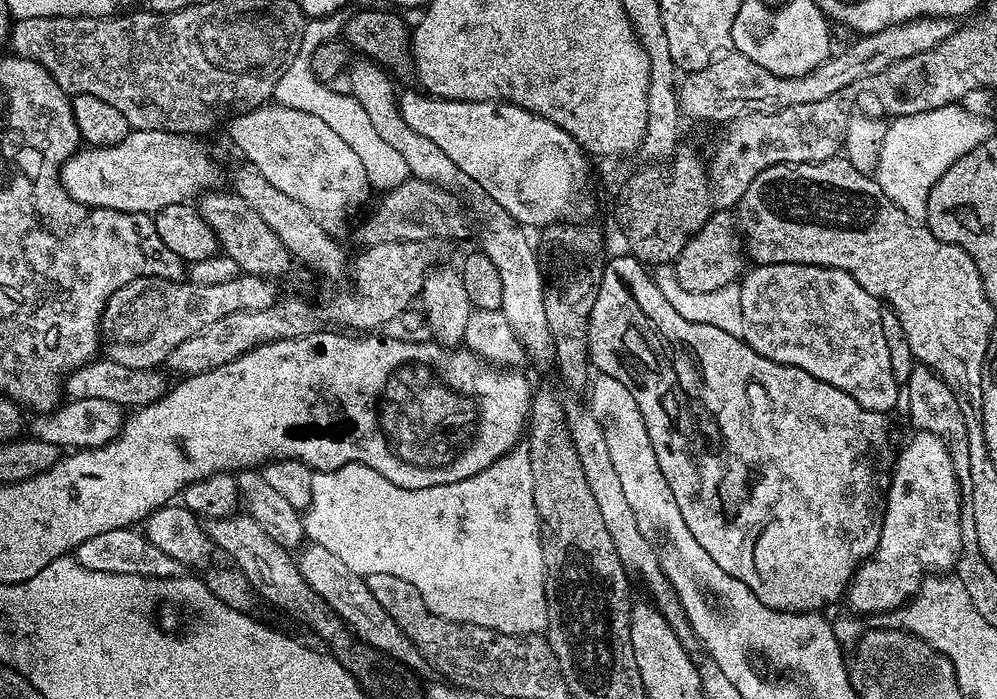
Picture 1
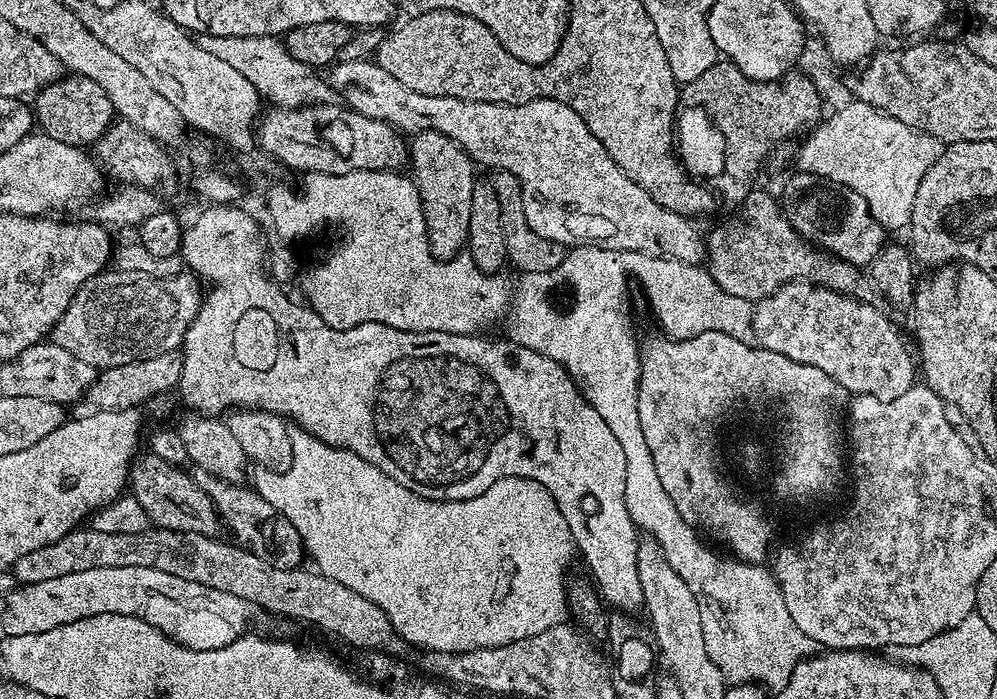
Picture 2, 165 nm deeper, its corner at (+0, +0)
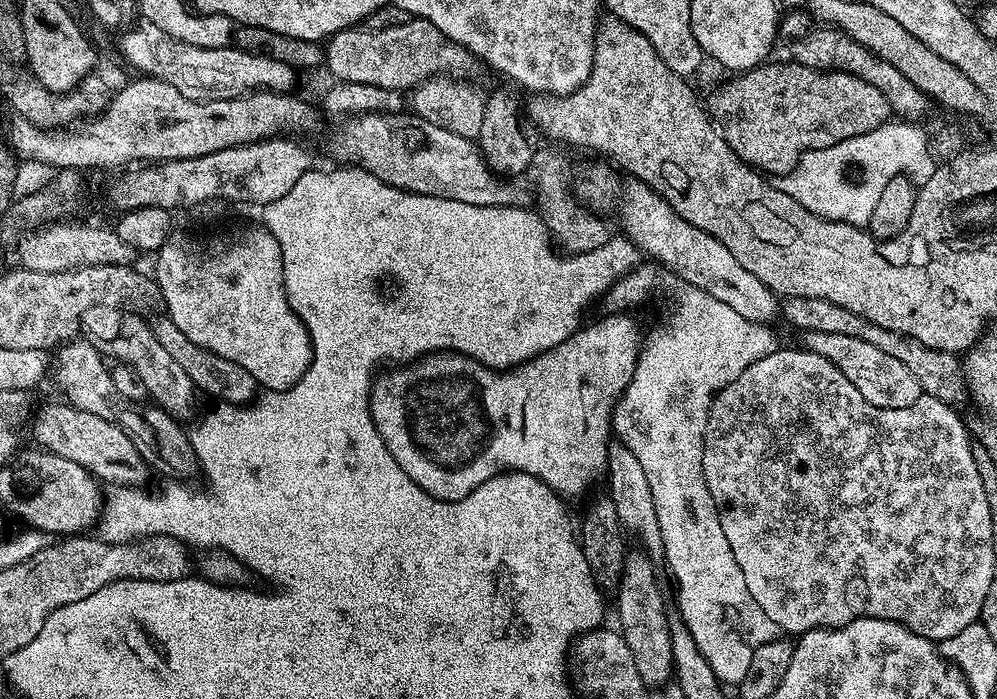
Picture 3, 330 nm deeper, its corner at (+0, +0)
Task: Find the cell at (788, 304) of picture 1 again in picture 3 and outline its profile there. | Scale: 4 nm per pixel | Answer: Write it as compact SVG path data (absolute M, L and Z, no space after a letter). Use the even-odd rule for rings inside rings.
M805 331L803 337L803 347L834 362L834 366L838 366L838 370L842 370L842 374L854 382L858 394L862 394L866 402L883 408L901 408L918 402L922 394L918 378L914 378L914 374L910 374L910 370L906 370L898 358L890 358L890 354L878 350L878 346L870 346L870 342L864 342L862 338L850 338L847 334Z

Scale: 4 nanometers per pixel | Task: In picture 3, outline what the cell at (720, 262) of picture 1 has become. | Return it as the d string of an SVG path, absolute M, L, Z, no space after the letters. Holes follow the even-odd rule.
M790 296L783 301L782 316L783 314L794 327L800 328L799 330L847 334L850 338L862 338L864 342L870 342L870 346L878 346L878 350L890 354L890 358L898 358L898 362L902 362L902 366L906 366L906 370L910 370L910 374L918 378L923 395L933 396L953 406L960 406L968 396L968 385L964 382L964 365L957 353L922 346L922 342L899 336L898 333L886 330L829 300Z

